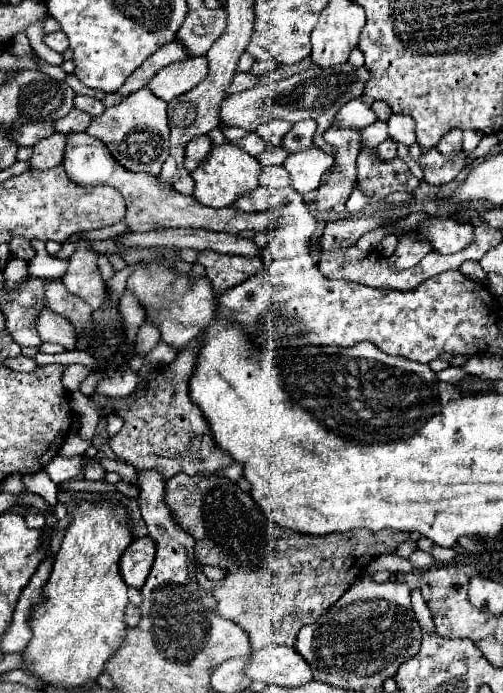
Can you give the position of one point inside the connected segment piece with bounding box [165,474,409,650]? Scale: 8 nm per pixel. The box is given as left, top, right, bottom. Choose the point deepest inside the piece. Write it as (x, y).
(277, 581)

